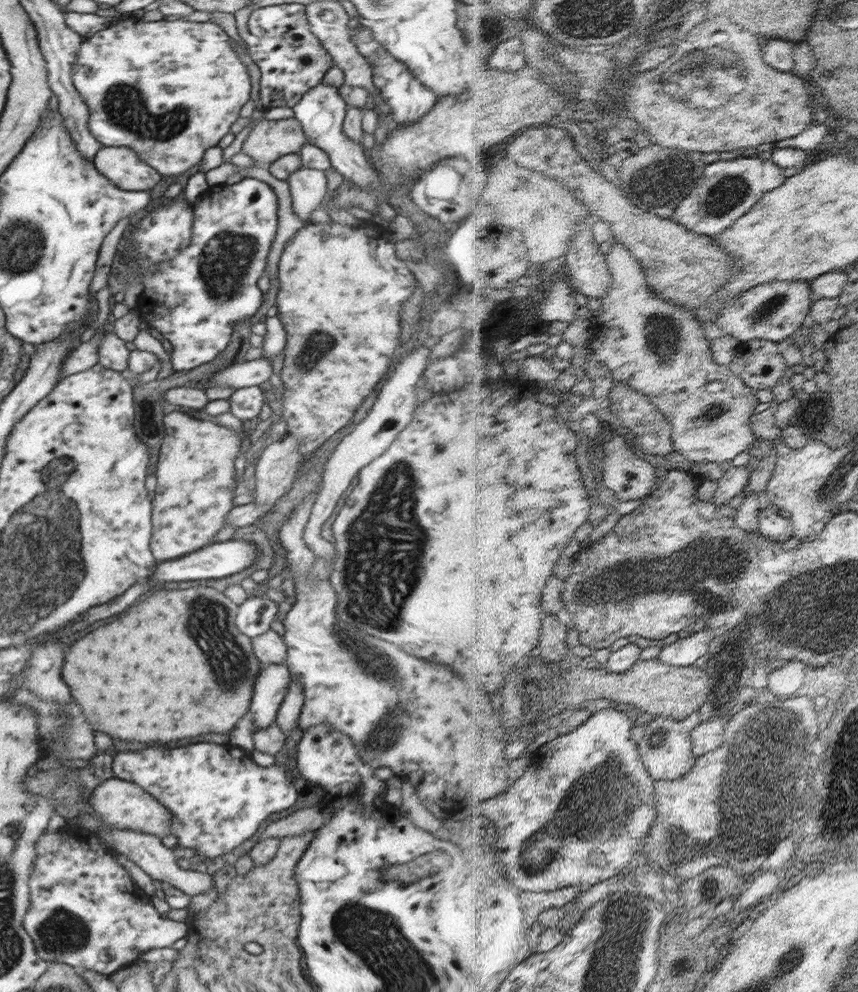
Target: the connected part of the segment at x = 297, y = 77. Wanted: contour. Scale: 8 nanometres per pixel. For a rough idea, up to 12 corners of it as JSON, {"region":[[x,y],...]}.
{"region":[[305,6],[260,7],[243,40],[264,110],[294,108],[331,56]]}

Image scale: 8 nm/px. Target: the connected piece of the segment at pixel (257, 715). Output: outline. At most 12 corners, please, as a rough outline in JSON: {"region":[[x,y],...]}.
{"region":[[286,664],[255,676],[252,734],[275,722],[292,676]]}

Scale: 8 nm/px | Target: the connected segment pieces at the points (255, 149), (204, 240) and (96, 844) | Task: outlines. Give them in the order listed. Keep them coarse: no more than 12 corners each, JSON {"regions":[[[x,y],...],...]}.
{"regions":[[[295,117],[260,119],[241,151],[259,162],[308,143]],[[244,177],[194,205],[189,247],[143,278],[175,371],[263,302],[278,197]],[[44,832],[23,927],[37,956],[111,975],[171,948],[96,834]]]}

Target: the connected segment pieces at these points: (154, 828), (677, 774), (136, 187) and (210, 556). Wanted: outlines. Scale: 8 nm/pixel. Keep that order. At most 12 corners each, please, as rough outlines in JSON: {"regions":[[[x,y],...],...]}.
{"regions":[[[116,777],[92,790],[87,808],[106,825],[163,838],[170,812]],[[657,716],[641,753],[657,780],[675,781],[697,763],[693,730],[701,722]],[[102,147],[94,166],[118,188],[155,192],[162,176],[128,147]],[[249,540],[157,562],[152,582],[225,578],[256,562]]]}

